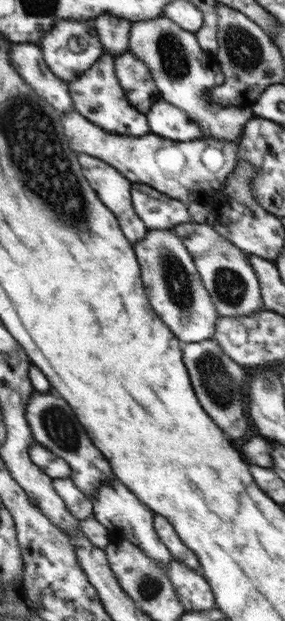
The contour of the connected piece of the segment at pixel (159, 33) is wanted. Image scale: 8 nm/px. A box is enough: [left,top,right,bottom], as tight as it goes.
[129,16,254,142]

